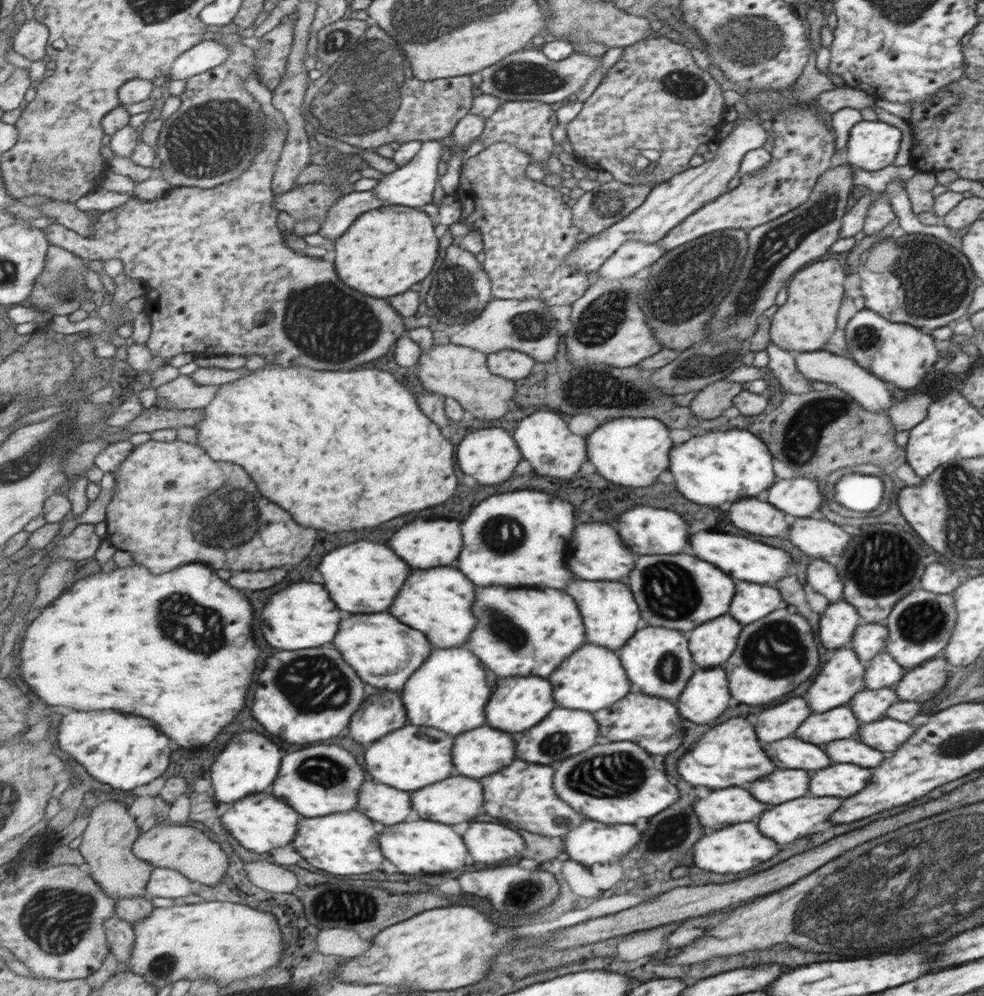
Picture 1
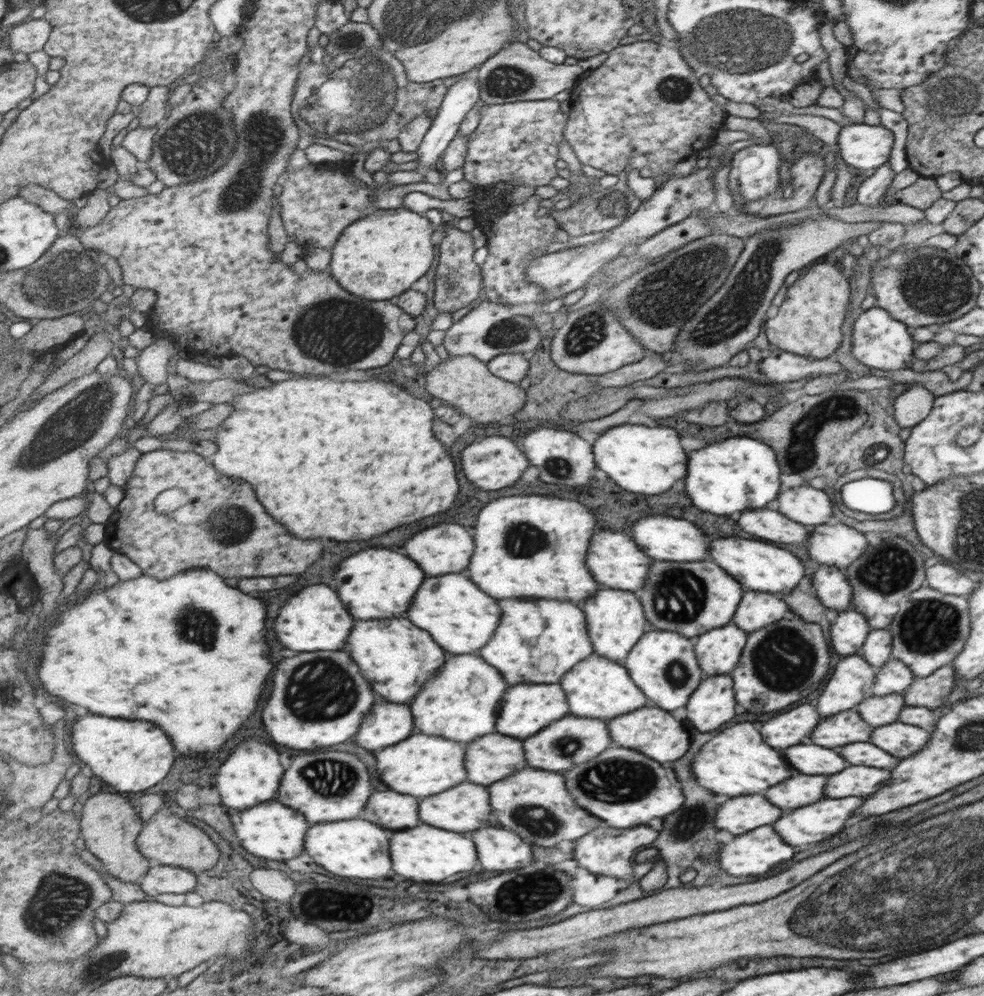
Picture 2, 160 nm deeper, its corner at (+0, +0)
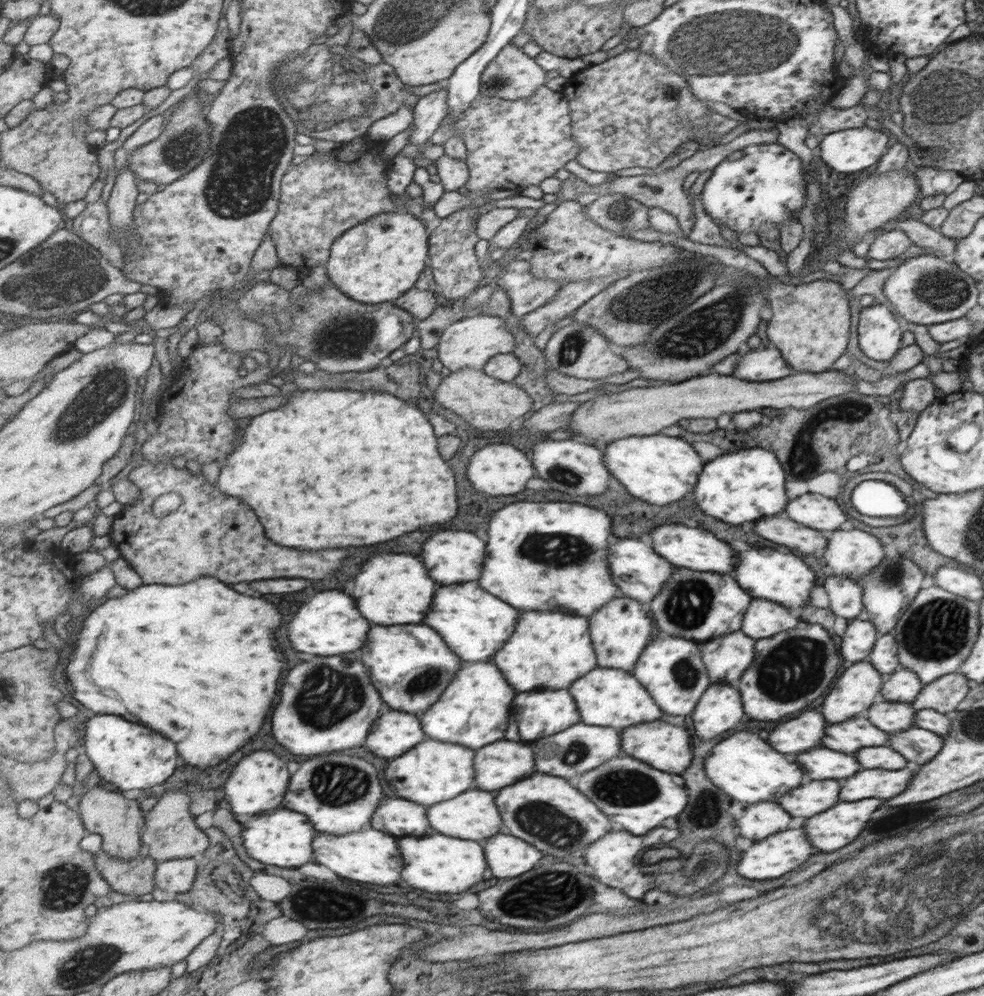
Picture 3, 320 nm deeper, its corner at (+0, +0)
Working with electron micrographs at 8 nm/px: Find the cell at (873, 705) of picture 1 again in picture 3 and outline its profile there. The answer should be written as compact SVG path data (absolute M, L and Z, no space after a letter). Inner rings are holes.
M889 701L873 704L871 712L865 712L867 720L871 720L875 728L883 728L883 732L887 734L897 734L897 732L911 728L916 715L917 711L912 703Z

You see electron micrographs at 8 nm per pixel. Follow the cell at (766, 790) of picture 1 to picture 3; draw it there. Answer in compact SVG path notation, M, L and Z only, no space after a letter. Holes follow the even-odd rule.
M815 780L809 784L803 784L795 788L795 792L789 792L787 796L779 798L779 804L791 812L791 816L809 818L815 816L833 804L837 804L839 794L839 782L835 780Z

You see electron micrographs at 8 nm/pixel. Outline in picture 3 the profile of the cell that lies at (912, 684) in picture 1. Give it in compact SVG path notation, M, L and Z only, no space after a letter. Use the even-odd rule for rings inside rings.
M957 672L943 675L933 683L922 685L917 699L913 702L914 709L918 712L931 709L941 714L951 714L951 710L963 700L967 692L966 676Z

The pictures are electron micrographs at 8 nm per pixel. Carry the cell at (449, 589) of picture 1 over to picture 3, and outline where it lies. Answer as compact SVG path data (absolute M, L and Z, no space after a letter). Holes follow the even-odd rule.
M471 581L439 588L425 624L433 626L463 660L483 662L495 656L507 644L515 632L519 617L517 608L511 608L507 601L483 590L479 582Z

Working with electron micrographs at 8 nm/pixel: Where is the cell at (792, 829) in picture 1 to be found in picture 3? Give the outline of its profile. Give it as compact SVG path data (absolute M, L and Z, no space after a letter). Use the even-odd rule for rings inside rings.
M857 800L857 802L839 802L835 808L821 812L819 816L811 816L805 820L805 836L815 844L815 848L823 852L833 852L859 836L863 826L867 824L871 812L879 808L881 800Z

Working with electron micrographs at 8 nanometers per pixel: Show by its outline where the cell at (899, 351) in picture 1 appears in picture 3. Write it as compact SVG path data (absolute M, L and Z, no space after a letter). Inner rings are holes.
M886 305L860 307L857 322L858 347L873 361L887 361L899 350L901 330Z

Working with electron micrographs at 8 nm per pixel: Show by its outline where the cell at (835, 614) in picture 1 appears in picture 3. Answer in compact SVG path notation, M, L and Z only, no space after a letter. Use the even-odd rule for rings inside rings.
M867 618L849 621L839 637L839 652L848 664L866 660L877 636L877 630Z

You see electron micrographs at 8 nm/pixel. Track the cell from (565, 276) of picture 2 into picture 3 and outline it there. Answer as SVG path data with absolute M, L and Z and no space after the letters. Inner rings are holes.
M513 260L504 266L504 273L500 279L500 285L507 291L512 304L512 313L522 317L529 314L544 304L554 299L563 288L558 280L549 280L548 278L537 278L532 273L531 260Z

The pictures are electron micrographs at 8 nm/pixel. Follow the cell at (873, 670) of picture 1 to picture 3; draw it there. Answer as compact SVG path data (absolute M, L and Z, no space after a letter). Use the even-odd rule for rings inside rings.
M897 668L884 677L881 693L883 700L889 702L912 703L922 690L922 681L915 672L907 668Z

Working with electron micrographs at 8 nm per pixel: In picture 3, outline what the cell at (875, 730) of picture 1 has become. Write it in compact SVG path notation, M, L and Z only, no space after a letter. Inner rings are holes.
M913 726L907 732L893 734L889 746L895 748L895 752L903 752L909 762L923 764L937 754L937 750L942 747L942 741L939 733Z

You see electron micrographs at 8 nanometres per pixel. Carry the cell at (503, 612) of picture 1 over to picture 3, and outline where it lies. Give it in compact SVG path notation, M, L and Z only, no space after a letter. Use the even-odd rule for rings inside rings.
M521 612L519 628L515 636L503 646L501 652L495 656L495 664L503 668L511 686L519 692L533 692L533 690L563 690L569 689L573 682L583 678L592 668L596 667L597 657L594 653L593 642L589 635L589 620L576 613L563 612Z

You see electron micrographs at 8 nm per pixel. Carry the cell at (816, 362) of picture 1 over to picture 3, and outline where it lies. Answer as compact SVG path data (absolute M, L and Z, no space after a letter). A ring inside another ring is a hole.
M774 346L757 349L745 348L738 353L739 358L730 376L751 382L767 382L794 374L785 366L784 357Z

